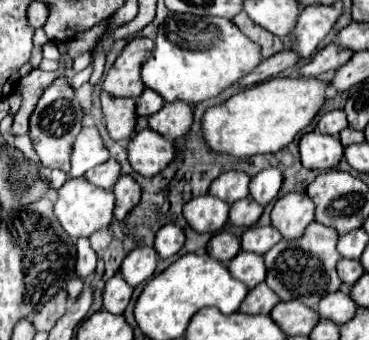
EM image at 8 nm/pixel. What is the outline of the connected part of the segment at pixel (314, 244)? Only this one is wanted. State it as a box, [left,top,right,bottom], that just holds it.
[266,223,342,309]

